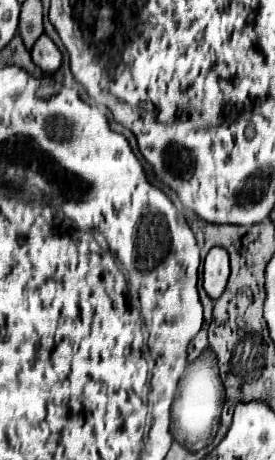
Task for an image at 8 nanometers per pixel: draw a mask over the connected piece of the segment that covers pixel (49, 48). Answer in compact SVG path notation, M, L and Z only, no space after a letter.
M42 33L38 37L34 47L30 49L30 55L32 55L34 65L38 65L46 73L56 73L60 63L62 63L62 53L58 51L54 41L46 33Z

